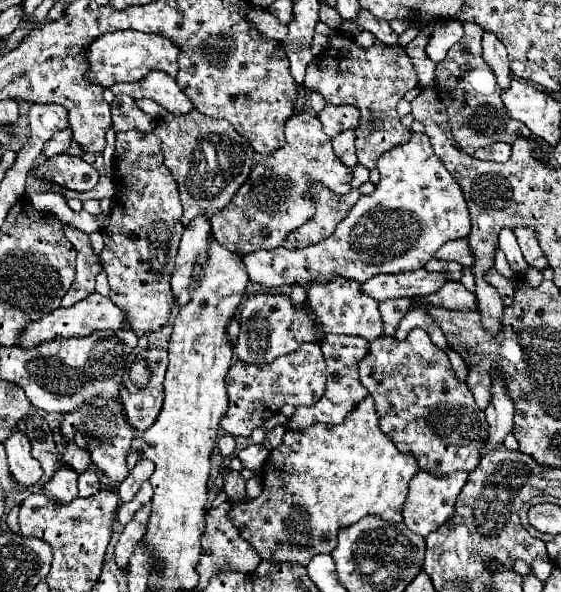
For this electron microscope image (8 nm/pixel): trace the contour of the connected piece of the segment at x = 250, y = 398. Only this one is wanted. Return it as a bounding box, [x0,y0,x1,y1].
[221,342,325,436]

